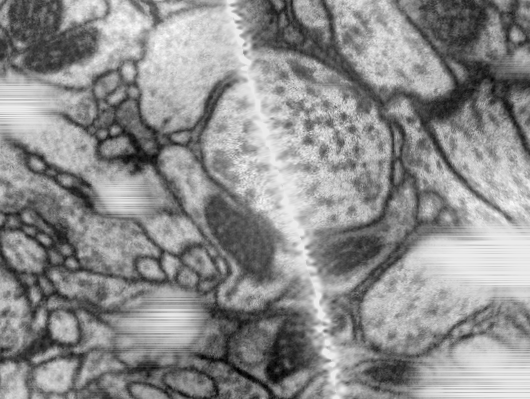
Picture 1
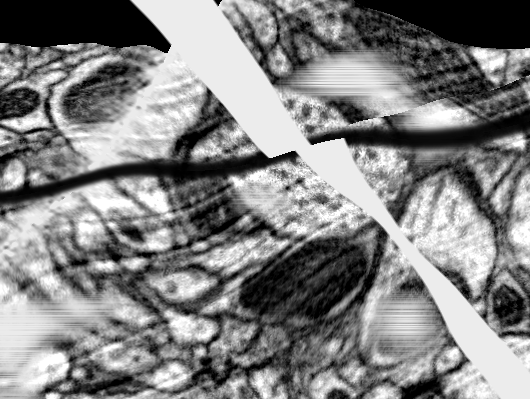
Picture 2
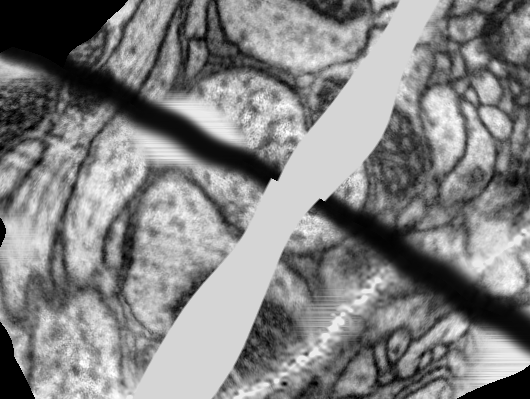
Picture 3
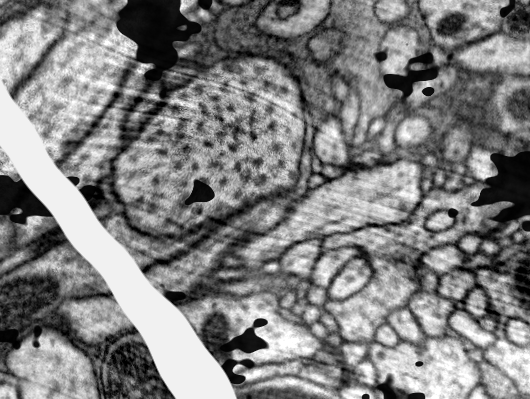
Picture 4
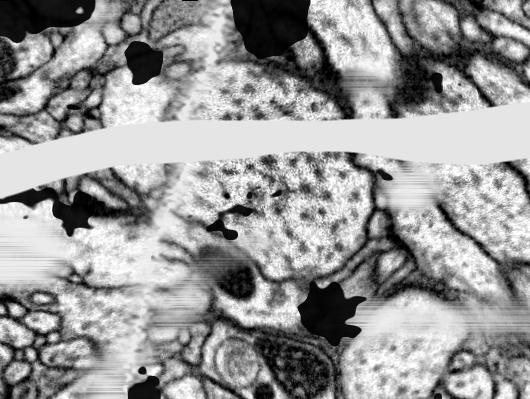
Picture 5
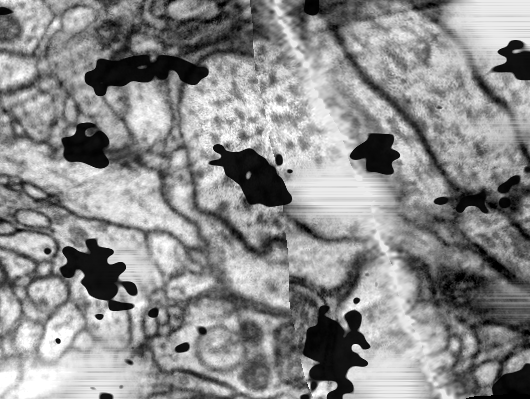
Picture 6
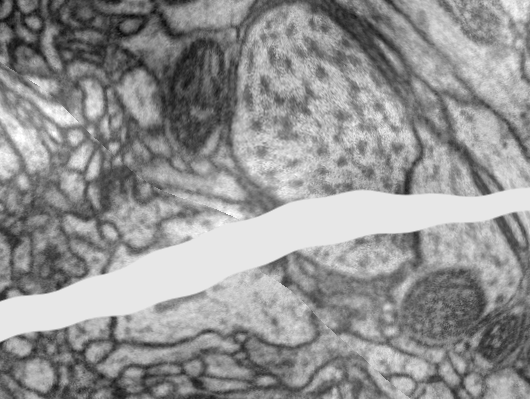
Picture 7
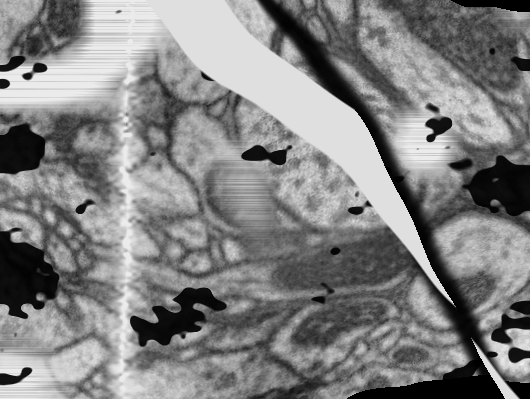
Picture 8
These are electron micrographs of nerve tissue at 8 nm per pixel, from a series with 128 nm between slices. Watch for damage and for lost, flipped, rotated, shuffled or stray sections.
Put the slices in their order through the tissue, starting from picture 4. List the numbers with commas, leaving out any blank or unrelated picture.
4, 6, 5, 1, 8, 2, 3, 7

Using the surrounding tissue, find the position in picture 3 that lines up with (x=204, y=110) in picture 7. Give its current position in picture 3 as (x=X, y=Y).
(x=386, y=145)

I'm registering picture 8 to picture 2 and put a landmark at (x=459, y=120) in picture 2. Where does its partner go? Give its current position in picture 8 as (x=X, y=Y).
(x=454, y=85)

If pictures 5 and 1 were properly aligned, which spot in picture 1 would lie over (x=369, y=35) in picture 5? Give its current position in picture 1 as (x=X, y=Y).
(x=396, y=32)

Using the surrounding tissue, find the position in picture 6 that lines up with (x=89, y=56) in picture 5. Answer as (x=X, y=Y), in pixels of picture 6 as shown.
(x=93, y=19)

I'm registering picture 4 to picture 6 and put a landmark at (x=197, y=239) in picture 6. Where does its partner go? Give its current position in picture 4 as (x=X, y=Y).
(x=277, y=235)

